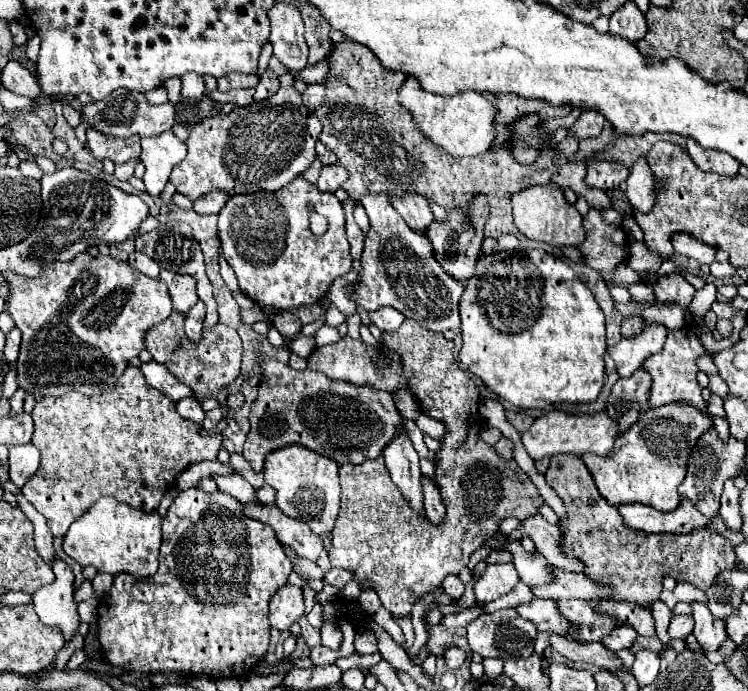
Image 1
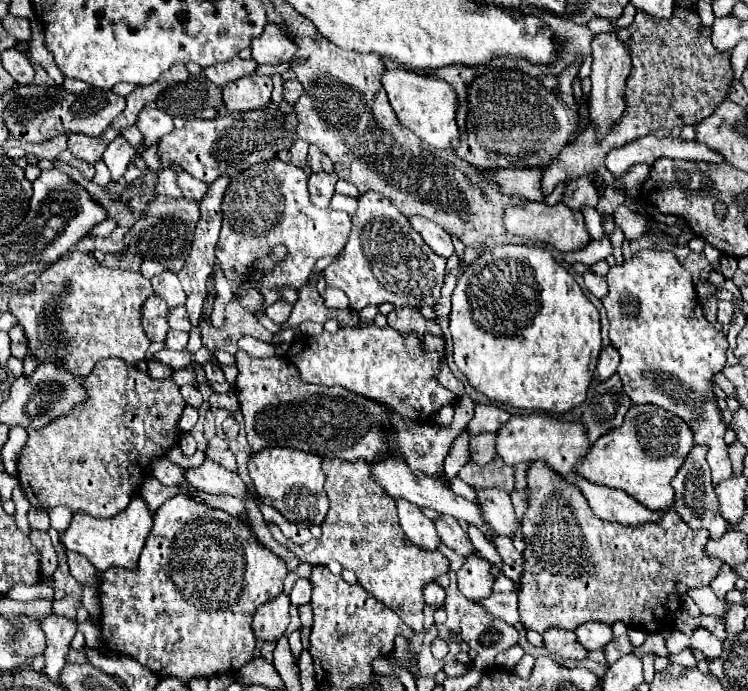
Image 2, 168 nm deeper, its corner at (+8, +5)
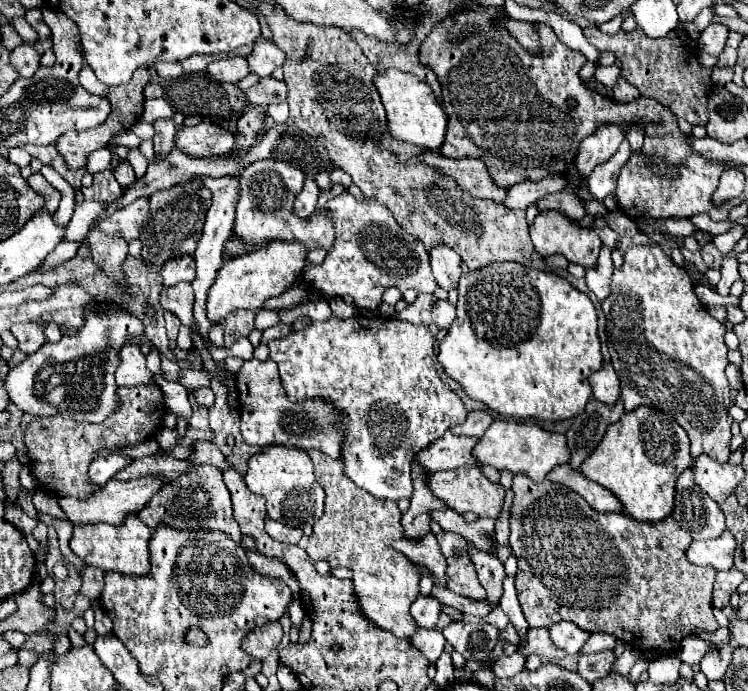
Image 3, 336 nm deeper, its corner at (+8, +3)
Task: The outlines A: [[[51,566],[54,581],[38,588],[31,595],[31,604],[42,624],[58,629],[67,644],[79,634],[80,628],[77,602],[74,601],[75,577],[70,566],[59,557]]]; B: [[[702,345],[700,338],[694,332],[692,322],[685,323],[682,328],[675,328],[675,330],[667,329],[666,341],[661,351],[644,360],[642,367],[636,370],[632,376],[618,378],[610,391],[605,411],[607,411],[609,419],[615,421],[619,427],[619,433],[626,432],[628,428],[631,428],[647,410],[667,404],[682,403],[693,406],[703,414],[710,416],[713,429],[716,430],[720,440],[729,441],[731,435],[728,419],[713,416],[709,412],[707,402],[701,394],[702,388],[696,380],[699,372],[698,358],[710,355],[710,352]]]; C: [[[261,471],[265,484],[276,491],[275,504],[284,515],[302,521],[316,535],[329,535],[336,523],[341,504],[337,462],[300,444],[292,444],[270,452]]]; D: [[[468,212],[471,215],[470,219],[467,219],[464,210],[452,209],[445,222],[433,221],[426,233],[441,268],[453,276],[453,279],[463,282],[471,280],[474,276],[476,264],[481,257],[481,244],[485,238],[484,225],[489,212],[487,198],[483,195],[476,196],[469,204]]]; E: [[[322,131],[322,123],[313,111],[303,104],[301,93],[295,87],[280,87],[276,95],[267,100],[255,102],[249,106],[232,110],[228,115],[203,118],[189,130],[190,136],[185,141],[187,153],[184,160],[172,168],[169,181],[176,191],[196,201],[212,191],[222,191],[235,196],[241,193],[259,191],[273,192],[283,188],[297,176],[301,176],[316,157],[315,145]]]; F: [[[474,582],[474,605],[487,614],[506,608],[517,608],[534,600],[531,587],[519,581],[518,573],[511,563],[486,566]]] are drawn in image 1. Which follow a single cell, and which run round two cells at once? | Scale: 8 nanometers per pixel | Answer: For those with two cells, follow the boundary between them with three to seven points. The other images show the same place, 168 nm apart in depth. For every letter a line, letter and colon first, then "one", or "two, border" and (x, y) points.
A: one
B: two, border (642, 367), (651, 380), (647, 396), (647, 404), (651, 408)
C: one
D: one
E: one
F: two, border (518, 580), (507, 593), (489, 601), (477, 601)

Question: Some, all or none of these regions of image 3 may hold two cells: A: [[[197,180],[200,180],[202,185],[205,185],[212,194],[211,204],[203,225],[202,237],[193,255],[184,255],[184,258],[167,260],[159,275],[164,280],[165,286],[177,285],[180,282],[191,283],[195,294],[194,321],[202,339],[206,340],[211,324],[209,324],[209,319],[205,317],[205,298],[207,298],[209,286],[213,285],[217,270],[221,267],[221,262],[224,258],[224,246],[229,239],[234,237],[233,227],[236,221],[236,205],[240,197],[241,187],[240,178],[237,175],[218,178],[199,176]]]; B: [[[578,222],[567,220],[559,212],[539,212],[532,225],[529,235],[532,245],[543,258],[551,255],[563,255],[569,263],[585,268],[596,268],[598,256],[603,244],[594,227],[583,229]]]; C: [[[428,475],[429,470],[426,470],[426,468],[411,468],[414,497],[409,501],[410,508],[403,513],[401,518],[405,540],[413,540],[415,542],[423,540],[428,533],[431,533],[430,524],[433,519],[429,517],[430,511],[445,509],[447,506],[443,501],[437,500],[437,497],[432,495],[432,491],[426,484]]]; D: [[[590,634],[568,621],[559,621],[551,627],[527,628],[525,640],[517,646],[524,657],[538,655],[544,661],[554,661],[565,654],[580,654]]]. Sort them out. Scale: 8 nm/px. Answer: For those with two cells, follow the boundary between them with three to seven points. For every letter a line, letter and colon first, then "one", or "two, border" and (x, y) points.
A: two, border (193, 255), (195, 278), (191, 284)
B: one
C: one
D: two, border (547, 628), (549, 638), (565, 653)

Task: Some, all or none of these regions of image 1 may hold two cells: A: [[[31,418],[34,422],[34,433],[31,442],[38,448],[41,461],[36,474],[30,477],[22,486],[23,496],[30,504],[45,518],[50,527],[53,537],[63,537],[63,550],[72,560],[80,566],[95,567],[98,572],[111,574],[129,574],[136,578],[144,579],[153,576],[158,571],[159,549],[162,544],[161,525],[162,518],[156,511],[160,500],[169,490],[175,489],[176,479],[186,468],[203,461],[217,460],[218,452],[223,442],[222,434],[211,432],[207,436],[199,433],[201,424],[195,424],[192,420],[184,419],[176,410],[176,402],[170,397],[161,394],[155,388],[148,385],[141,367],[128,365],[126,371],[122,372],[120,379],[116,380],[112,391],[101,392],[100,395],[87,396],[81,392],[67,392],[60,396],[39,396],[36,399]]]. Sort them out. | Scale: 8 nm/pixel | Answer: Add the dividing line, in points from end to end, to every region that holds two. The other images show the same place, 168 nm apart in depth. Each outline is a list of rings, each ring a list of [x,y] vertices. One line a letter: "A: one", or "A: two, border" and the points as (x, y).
A: two, border (155, 510), (145, 511), (138, 509), (110, 495), (104, 495), (68, 527), (63, 537)

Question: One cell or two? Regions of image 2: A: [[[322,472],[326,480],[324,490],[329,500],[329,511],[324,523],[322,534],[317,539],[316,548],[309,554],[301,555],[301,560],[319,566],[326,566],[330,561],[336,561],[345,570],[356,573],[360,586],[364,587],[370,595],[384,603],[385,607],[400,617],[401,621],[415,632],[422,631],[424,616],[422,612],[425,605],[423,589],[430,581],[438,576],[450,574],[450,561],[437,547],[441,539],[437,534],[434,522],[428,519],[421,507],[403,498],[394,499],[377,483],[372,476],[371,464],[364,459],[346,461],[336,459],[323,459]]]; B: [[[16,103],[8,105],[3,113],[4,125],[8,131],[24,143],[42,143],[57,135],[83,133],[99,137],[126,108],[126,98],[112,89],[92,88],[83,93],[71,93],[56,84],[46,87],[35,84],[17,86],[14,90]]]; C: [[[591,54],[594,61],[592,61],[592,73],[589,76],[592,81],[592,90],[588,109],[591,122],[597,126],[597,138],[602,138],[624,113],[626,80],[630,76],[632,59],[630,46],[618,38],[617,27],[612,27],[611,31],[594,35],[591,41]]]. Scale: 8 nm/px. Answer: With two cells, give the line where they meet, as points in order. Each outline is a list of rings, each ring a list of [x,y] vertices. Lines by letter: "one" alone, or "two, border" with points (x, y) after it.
A: two, border (395, 499), (398, 522), (405, 536), (412, 543), (424, 549), (436, 548)
B: one
C: one

